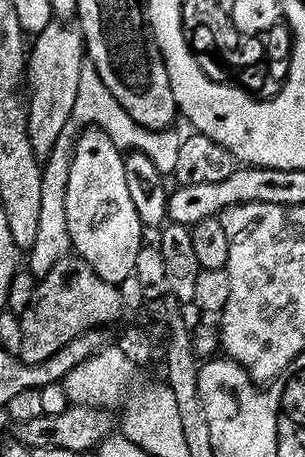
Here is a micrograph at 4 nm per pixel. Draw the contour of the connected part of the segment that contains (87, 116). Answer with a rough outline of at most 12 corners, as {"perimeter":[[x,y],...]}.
{"perimeter":[[89,62],[71,118],[121,150],[145,154],[164,178],[184,137],[133,122]]}

